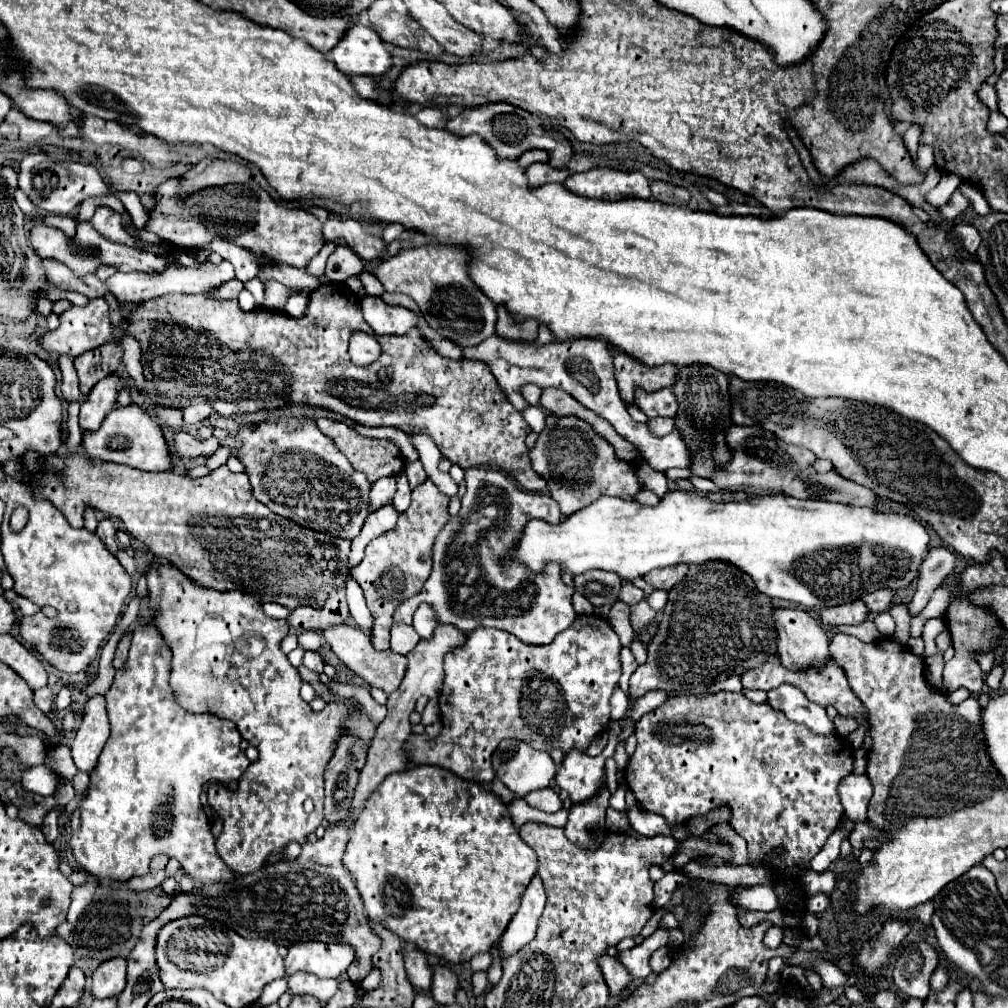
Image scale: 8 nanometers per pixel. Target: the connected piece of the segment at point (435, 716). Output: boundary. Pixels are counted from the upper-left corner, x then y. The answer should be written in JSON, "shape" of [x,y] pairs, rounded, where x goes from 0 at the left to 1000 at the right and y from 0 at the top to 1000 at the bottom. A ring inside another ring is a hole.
{"shape":[[[426,694],[424,696],[424,700],[422,700],[422,706],[420,706],[420,710],[418,710],[418,718],[420,720],[426,720],[426,718],[430,718],[430,716],[434,716],[436,714],[436,696],[434,694]]]}

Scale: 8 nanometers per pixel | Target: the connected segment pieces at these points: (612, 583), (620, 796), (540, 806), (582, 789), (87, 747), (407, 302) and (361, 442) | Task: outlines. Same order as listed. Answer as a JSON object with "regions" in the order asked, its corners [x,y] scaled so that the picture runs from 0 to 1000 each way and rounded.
{"regions":[[[[586,565],[582,569],[574,569],[574,573],[568,575],[570,575],[570,585],[576,587],[588,601],[612,597],[616,585],[616,573],[610,567]]],[[[614,778],[612,786],[606,790],[604,798],[608,804],[614,804],[614,806],[620,806],[622,804],[622,798],[620,798],[620,788],[622,788],[622,780],[620,778]]],[[[549,782],[527,786],[525,790],[519,790],[519,794],[527,802],[533,802],[533,804],[539,804],[539,806],[553,806],[555,802],[559,802],[559,796],[557,796],[557,792],[553,790],[553,786]]],[[[606,715],[604,721],[603,738],[596,749],[586,751],[574,744],[566,744],[555,758],[551,776],[555,782],[564,786],[564,792],[570,798],[592,788],[594,780],[599,776],[600,753],[609,750],[613,729],[616,726],[614,715]]],[[[92,690],[84,698],[82,716],[70,740],[74,760],[78,764],[88,766],[94,760],[96,750],[102,744],[106,732],[108,732],[108,714],[104,704],[104,690]]],[[[380,290],[380,292],[378,292],[378,298],[380,298],[380,300],[386,300],[386,302],[400,302],[400,304],[404,304],[404,306],[408,306],[408,308],[414,308],[414,302],[412,302],[406,294],[402,294],[402,292]]],[[[316,415],[314,421],[320,431],[332,437],[336,446],[340,446],[354,466],[364,468],[368,478],[386,470],[394,470],[400,464],[398,448],[386,437],[358,433],[352,425],[330,415]]]]}

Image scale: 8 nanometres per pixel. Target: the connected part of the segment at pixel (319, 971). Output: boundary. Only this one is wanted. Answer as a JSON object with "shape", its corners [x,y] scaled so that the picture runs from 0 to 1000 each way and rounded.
{"shape":[[[293,935],[287,938],[287,944],[283,948],[283,964],[285,968],[293,964],[307,964],[314,970],[336,970],[342,966],[350,950],[352,942],[342,935]]]}

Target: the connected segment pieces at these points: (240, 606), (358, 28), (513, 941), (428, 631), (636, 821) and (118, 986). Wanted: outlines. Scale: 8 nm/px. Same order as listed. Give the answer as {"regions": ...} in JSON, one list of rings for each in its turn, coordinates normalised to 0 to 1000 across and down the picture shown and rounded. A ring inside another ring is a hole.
{"regions":[[[[174,562],[148,563],[146,581],[150,601],[154,603],[154,619],[166,633],[172,647],[170,683],[174,685],[176,696],[184,704],[209,704],[211,708],[233,716],[239,730],[257,744],[257,752],[237,772],[237,782],[233,786],[215,778],[209,778],[205,784],[207,800],[221,812],[221,825],[215,831],[217,849],[235,867],[249,867],[263,857],[269,845],[279,843],[291,833],[301,837],[305,827],[313,825],[313,821],[320,815],[320,764],[322,756],[332,744],[334,730],[340,724],[346,724],[362,736],[368,736],[374,720],[362,706],[352,706],[340,696],[326,696],[318,706],[309,704],[309,700],[297,690],[299,671],[295,663],[291,663],[285,651],[279,647],[279,635],[287,627],[285,617],[263,611],[259,599],[251,591],[237,585],[217,587],[199,583]],[[303,794],[311,794],[311,806],[303,806]]],[[[350,20],[324,58],[346,75],[378,75],[388,67],[388,54],[364,24]]],[[[531,869],[517,889],[511,911],[507,911],[503,923],[499,925],[499,929],[493,937],[497,954],[501,950],[509,948],[511,944],[515,944],[523,935],[527,935],[531,931],[539,901],[541,901],[541,883],[539,883],[537,871]]],[[[424,597],[416,599],[416,603],[414,603],[412,611],[410,611],[410,623],[412,623],[412,627],[418,633],[428,633],[434,621],[436,621],[436,617],[434,617],[430,601],[424,599]]],[[[635,799],[624,802],[622,810],[625,820],[633,828],[646,831],[646,829],[652,829],[653,827],[665,827],[665,821],[656,809],[649,806],[644,808],[644,806],[638,804],[638,801]]],[[[108,950],[96,958],[92,964],[92,988],[94,990],[108,990],[118,988],[124,978],[124,950]]]]}

